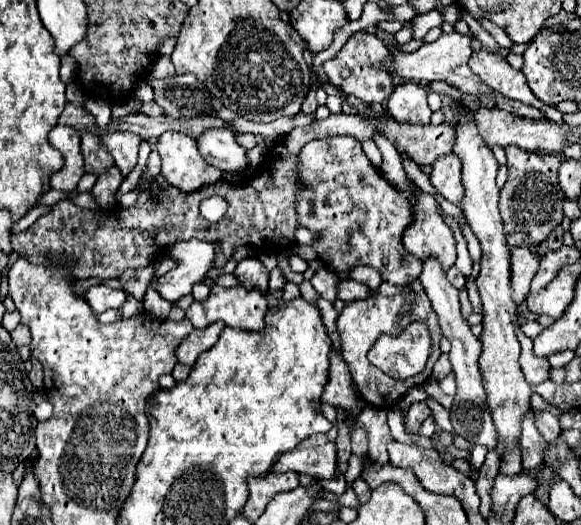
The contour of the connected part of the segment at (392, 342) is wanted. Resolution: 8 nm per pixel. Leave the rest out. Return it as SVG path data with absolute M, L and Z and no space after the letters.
M413 321L399 335L379 335L369 361L393 379L407 379L423 371L431 355L431 333L425 323Z

